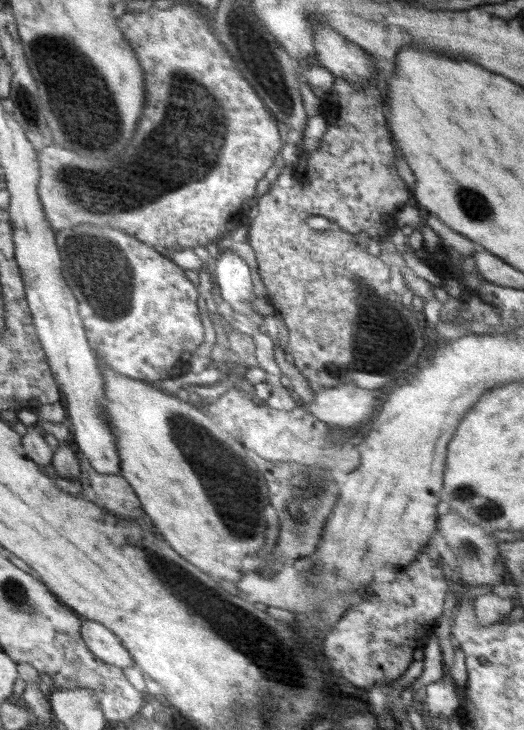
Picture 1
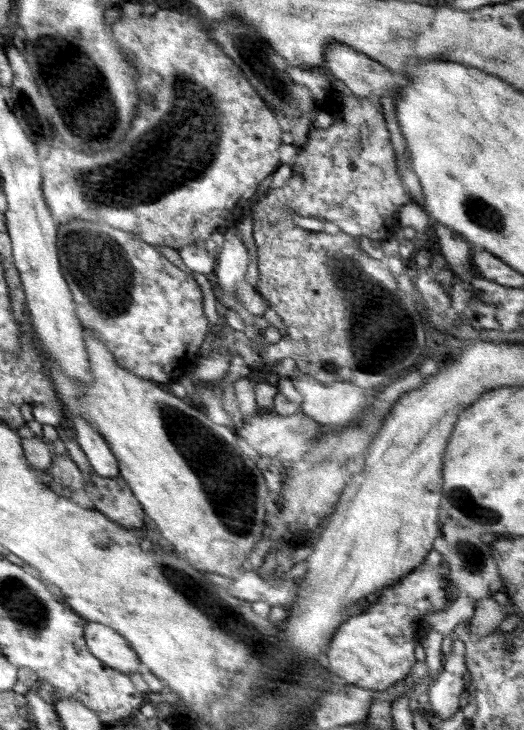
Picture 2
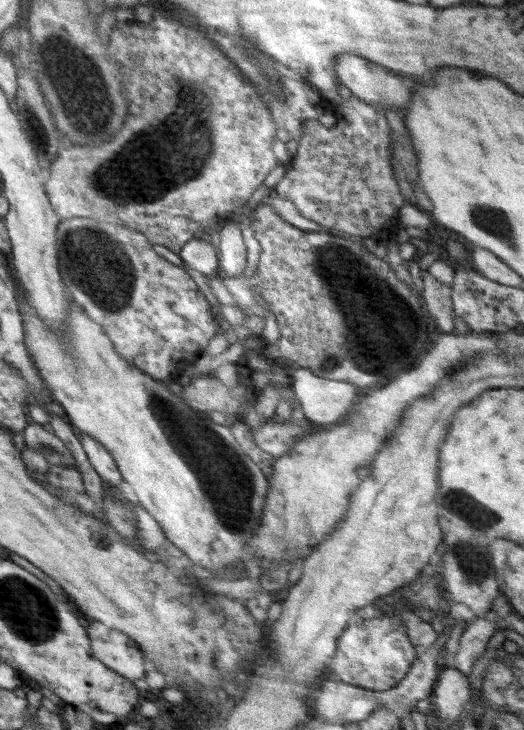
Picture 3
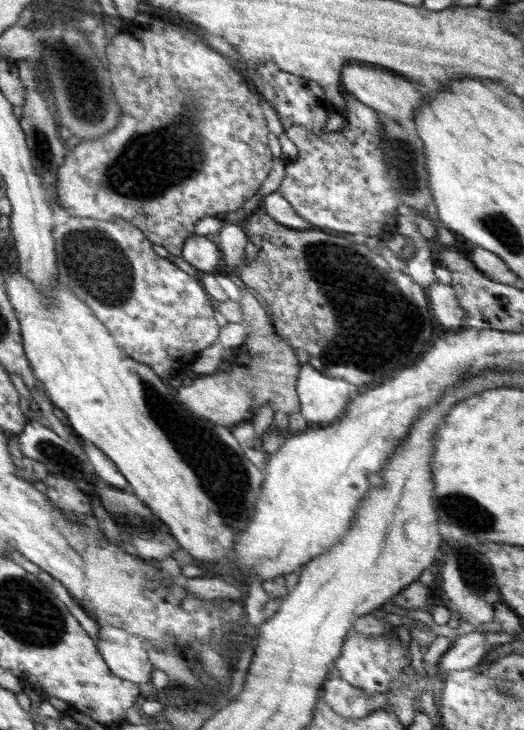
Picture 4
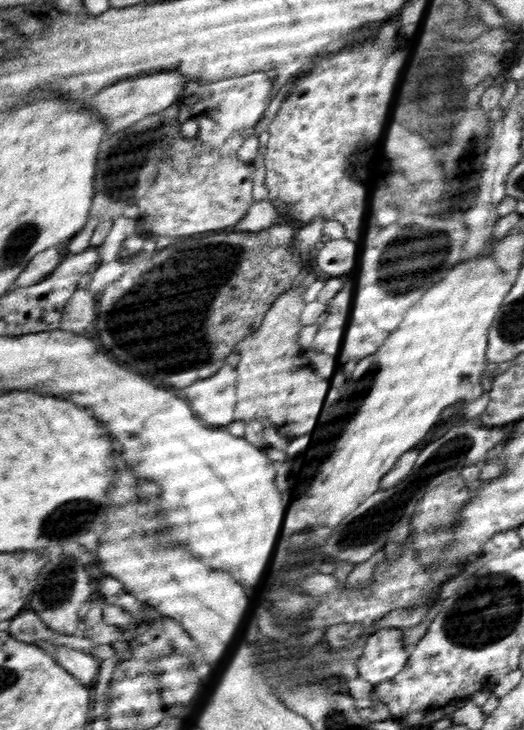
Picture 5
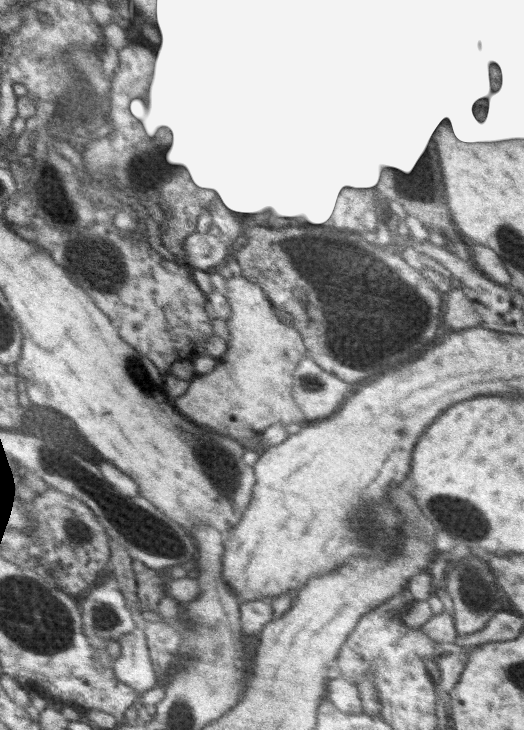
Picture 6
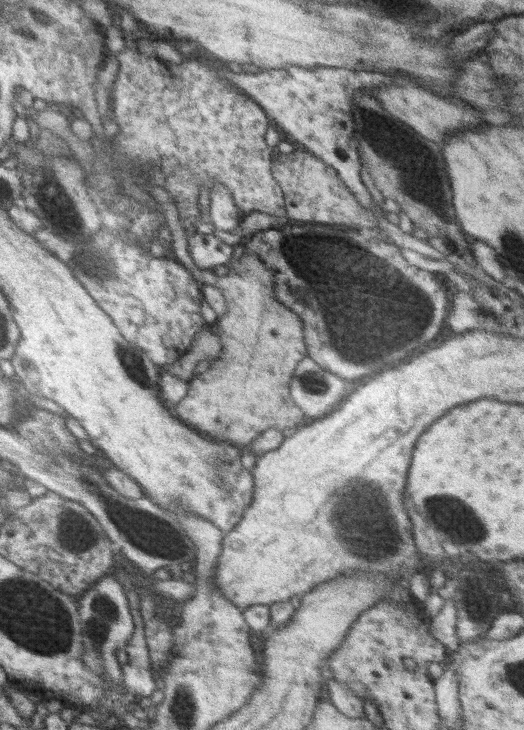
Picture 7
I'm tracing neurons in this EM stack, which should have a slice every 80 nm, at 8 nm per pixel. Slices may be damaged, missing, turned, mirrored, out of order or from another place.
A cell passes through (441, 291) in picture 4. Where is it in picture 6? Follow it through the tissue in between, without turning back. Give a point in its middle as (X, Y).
(458, 309)

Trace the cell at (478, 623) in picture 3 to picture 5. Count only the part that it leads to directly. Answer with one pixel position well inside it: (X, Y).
(83, 667)

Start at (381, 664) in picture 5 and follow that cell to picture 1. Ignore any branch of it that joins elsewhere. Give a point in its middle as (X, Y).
(102, 642)

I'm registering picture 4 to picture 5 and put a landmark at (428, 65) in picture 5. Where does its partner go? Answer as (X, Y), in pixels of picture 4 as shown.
(81, 70)

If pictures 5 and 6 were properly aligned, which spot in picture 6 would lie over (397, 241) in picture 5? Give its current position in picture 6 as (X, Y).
(111, 246)

